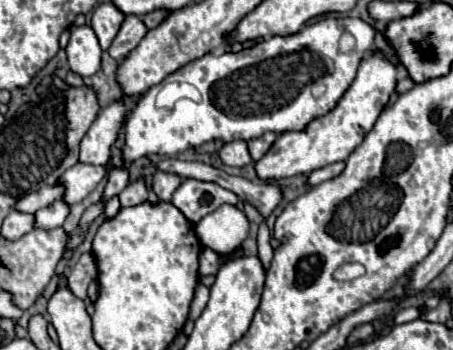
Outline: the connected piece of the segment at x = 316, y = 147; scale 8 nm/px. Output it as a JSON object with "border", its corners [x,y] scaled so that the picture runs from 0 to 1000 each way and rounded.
{"border":[[[819,146],[806,169],[797,169],[788,220],[753,277],[748,300],[717,329],[695,334],[664,374],[620,380],[603,409],[603,420],[585,437],[585,449],[563,466],[567,500],[576,511],[625,511],[660,494],[687,494],[691,483],[717,477],[726,466],[762,460],[770,437],[779,437],[779,426],[797,414],[806,386],[819,374],[872,249],[876,249],[876,191],[850,163],[845,146]]]}

